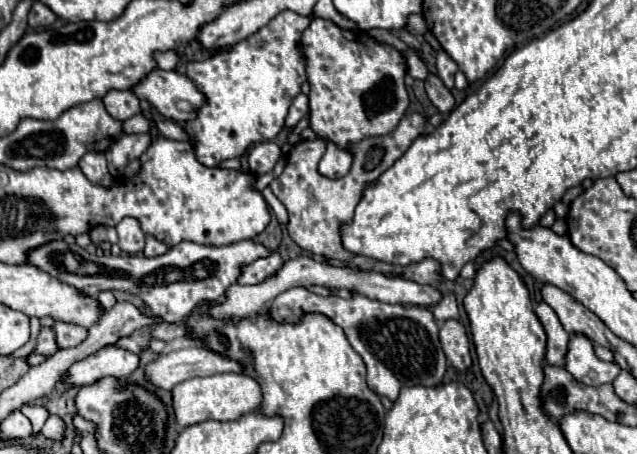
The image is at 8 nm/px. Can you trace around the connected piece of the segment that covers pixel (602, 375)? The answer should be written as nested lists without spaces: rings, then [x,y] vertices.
[[[585,335],[571,337],[565,369],[583,385],[613,383],[621,373],[621,367],[617,363],[605,363],[595,357],[593,343],[585,339]]]

